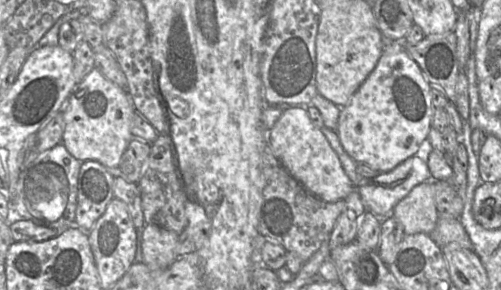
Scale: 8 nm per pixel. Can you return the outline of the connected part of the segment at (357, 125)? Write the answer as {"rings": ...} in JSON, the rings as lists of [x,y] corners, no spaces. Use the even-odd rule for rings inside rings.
{"rings":[[[406,50],[382,54],[373,71],[341,108],[337,134],[347,154],[380,172],[389,172],[415,156],[428,137],[435,107],[431,85]]]}

